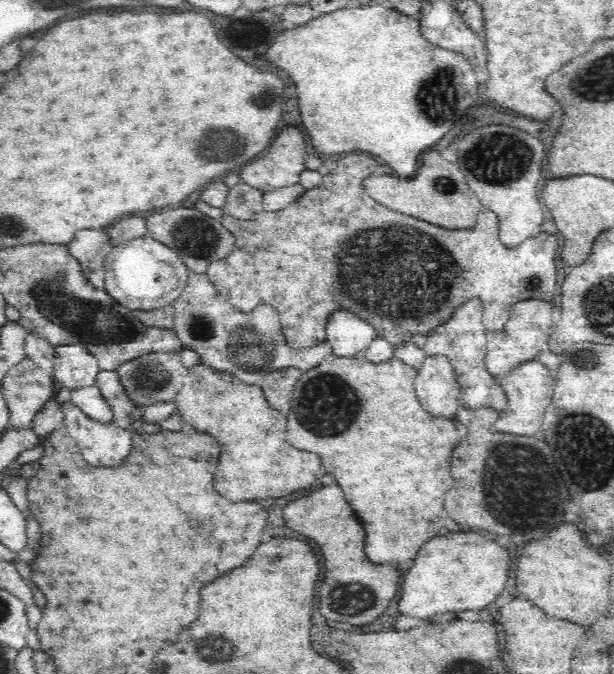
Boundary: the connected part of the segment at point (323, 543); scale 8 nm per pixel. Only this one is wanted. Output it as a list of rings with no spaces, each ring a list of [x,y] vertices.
[[[338,484],[318,488],[311,495],[290,501],[284,510],[286,525],[318,543],[324,555],[324,582],[320,588],[320,612],[328,620],[354,626],[374,622],[400,588],[400,572],[388,564],[372,564],[366,558],[366,532],[344,498]]]

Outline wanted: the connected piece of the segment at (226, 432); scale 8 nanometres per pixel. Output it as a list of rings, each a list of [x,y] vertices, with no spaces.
[[[200,363],[189,369],[174,404],[185,428],[218,436],[222,456],[214,486],[230,500],[280,498],[308,488],[322,470],[318,454],[302,452],[286,444],[286,416],[269,403],[260,384],[246,384],[233,374]]]

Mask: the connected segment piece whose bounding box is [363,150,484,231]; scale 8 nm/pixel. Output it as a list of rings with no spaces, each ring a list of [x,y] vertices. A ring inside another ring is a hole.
[[[438,151],[424,152],[422,163],[411,177],[372,175],[363,180],[363,187],[376,202],[390,210],[452,231],[473,228],[478,215],[484,210],[481,200],[469,187],[458,164],[445,160]]]

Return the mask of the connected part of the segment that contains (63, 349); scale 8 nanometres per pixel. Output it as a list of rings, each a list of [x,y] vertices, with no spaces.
[[[78,345],[55,347],[53,374],[66,388],[94,385],[99,370],[98,359],[87,348]]]

